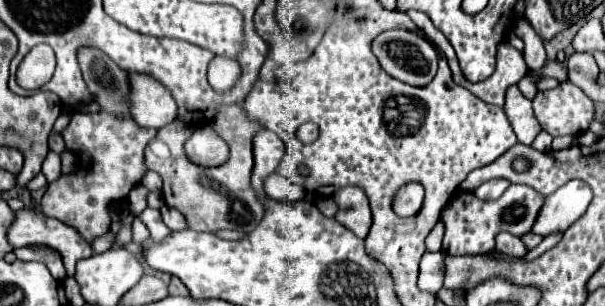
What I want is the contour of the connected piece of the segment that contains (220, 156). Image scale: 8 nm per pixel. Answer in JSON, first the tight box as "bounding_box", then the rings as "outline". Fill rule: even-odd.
{"bounding_box":[189,129,229,167],"outline":[[[199,129],[189,139],[189,159],[201,167],[223,165],[229,159],[229,145],[213,129]]]}

